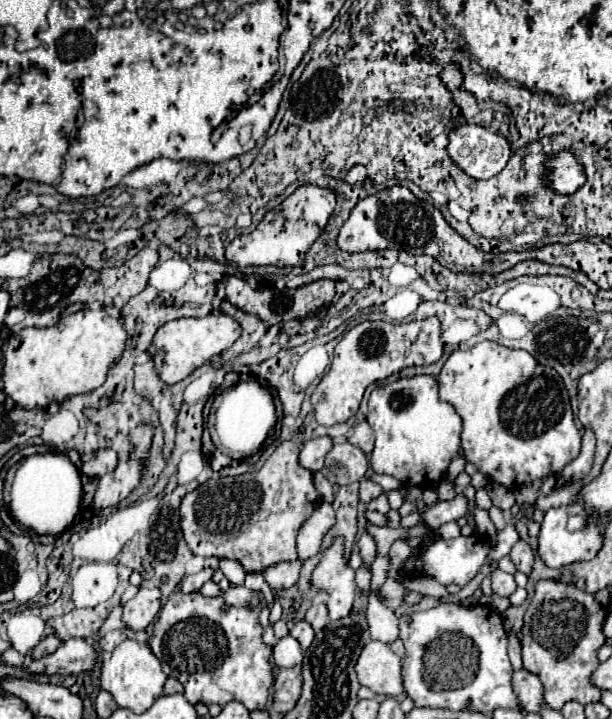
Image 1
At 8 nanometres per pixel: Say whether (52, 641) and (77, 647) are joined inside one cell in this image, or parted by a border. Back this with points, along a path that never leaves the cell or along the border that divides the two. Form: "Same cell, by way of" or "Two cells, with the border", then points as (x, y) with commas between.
Two cells, with the border (33, 659), (41, 659), (43, 658), (43, 656), (53, 654), (53, 652), (55, 652), (55, 650), (57, 650), (57, 648), (61, 645), (61, 642)

